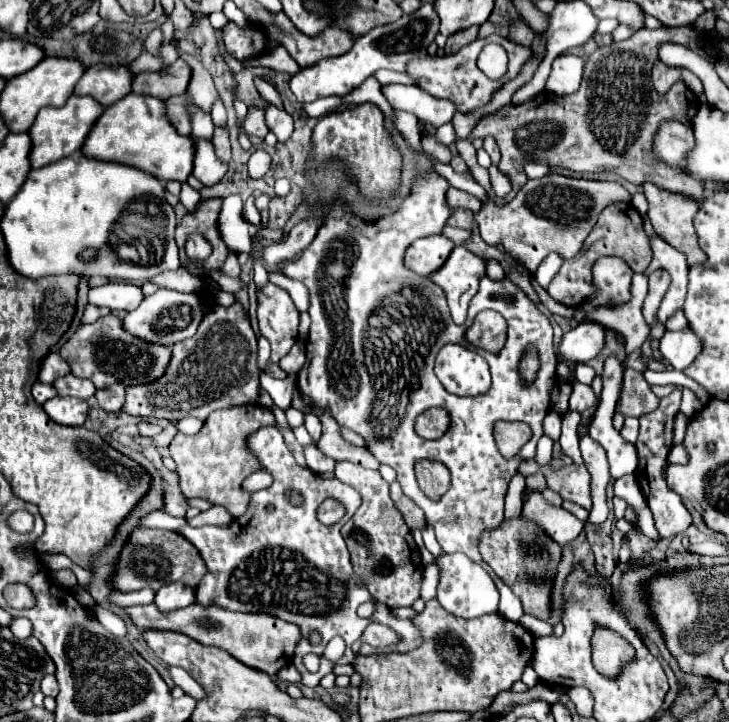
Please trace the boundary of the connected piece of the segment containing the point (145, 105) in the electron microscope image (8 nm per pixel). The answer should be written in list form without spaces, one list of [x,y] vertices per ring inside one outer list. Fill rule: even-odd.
[[[129,92],[121,102],[105,108],[89,132],[81,154],[97,160],[113,160],[141,168],[159,180],[185,182],[193,170],[193,138],[181,136],[167,118],[165,100],[149,94]]]

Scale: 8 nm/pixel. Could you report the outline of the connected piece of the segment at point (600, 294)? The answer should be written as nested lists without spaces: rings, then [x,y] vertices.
[[[603,256],[595,262],[593,266],[593,280],[597,292],[593,294],[591,300],[579,306],[579,310],[593,310],[595,306],[611,306],[627,302],[631,298],[629,286],[631,286],[631,276],[633,272],[621,258],[609,258]]]

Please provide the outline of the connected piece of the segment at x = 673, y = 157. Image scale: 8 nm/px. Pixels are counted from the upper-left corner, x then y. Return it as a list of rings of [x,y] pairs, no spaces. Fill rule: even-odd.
[[[663,122],[655,136],[655,154],[677,168],[685,168],[685,156],[693,150],[693,130],[687,124]]]

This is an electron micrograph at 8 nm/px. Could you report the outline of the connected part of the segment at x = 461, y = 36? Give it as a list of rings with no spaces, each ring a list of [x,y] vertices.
[[[473,26],[473,28],[465,28],[465,30],[455,32],[453,36],[449,36],[447,46],[445,46],[445,52],[447,52],[447,54],[453,54],[453,52],[457,52],[459,48],[463,48],[465,44],[477,40],[477,30],[479,30],[479,28]]]

